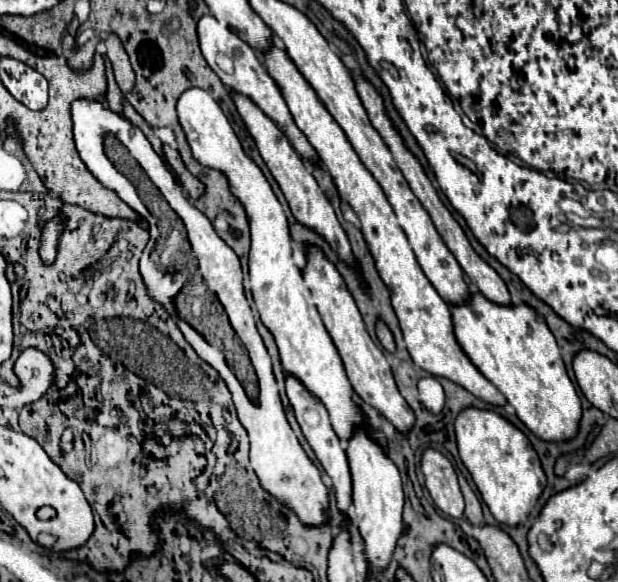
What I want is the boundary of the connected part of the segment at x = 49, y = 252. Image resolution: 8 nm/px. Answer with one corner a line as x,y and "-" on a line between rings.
63,215
51,217
49,221
45,221
43,229
41,229
41,241
39,241
39,257
45,265
51,265
57,257
57,249
59,249
59,237
65,229
67,219

